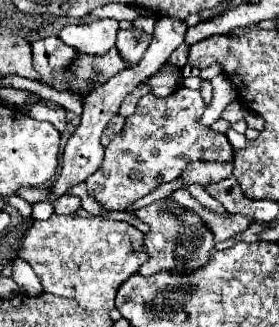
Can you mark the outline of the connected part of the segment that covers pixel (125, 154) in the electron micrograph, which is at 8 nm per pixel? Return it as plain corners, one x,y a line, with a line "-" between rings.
186,87
176,89
168,97
148,93
138,101
136,113
126,119
122,133
118,133
106,147
104,163
86,179
88,195
112,211
124,211
140,197
154,191
158,185
174,181
194,159
230,161
234,149
226,135
216,133
198,123
204,111
200,91

